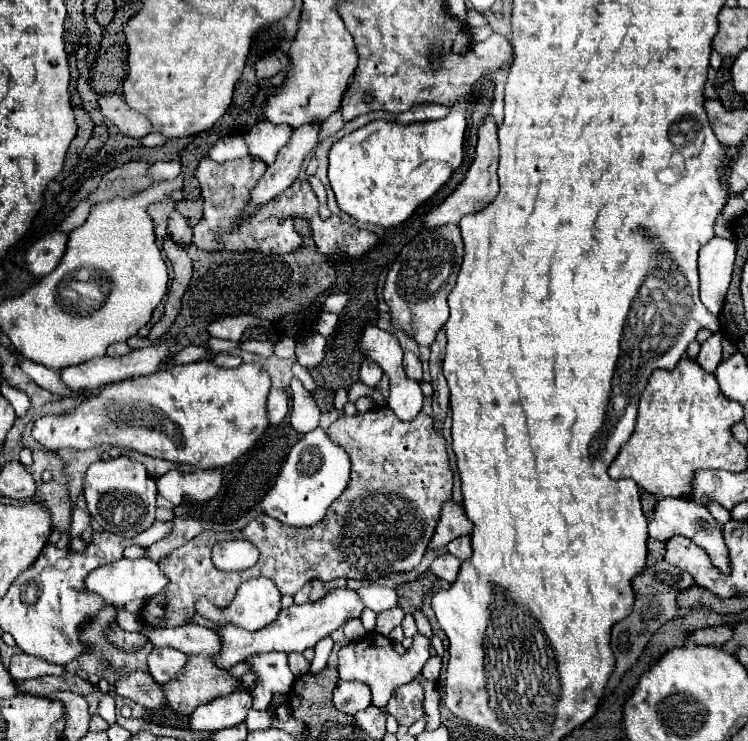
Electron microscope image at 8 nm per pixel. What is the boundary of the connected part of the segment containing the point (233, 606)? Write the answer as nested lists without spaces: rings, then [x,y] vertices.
[[[261,576],[261,578],[253,578],[253,580],[243,582],[237,590],[235,600],[227,608],[219,610],[212,603],[208,603],[208,598],[202,596],[197,600],[195,609],[199,615],[210,620],[213,624],[231,622],[231,624],[241,626],[245,630],[259,630],[259,628],[265,628],[267,624],[275,622],[275,616],[281,610],[281,592],[279,592],[279,588],[275,588],[273,580],[267,580]]]

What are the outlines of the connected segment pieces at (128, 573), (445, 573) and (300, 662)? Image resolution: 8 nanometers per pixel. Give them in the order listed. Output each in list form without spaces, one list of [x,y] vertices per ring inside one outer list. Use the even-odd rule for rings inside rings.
[[[121,558],[113,564],[107,564],[107,566],[93,570],[91,576],[87,576],[87,588],[93,592],[99,592],[113,606],[123,606],[125,602],[131,602],[131,600],[149,600],[151,596],[163,592],[163,588],[167,584],[169,584],[169,580],[161,572],[159,564],[149,560],[149,558],[139,558],[139,560]]]
[[[441,554],[441,556],[431,564],[431,572],[433,572],[437,578],[453,584],[453,580],[455,580],[457,574],[459,574],[459,566],[461,566],[461,562],[459,562],[455,556],[451,556],[451,554]]]
[[[291,652],[289,654],[289,668],[295,676],[299,674],[307,674],[309,672],[309,662],[303,658],[303,654],[297,654],[297,652]]]

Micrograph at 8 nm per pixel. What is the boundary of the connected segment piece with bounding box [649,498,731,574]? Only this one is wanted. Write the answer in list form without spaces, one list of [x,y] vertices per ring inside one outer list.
[[[661,498],[649,520],[649,536],[663,540],[663,542],[671,540],[673,536],[687,536],[697,546],[701,546],[707,552],[707,556],[711,556],[711,562],[715,564],[715,568],[729,574],[731,560],[727,556],[727,544],[723,540],[723,526],[717,524],[717,520],[711,516],[709,508],[703,504],[695,504],[689,498]]]

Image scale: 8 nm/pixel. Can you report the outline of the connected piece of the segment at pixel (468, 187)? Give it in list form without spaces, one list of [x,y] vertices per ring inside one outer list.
[[[485,116],[483,124],[479,126],[479,140],[477,140],[477,154],[475,160],[471,164],[471,168],[467,170],[465,180],[457,186],[457,190],[445,198],[445,202],[441,206],[437,206],[425,220],[427,226],[435,228],[435,226],[443,226],[443,224],[459,224],[459,220],[467,214],[475,214],[479,210],[483,210],[499,192],[499,184],[497,184],[497,158],[499,158],[499,144],[497,144],[497,124],[493,116]]]

